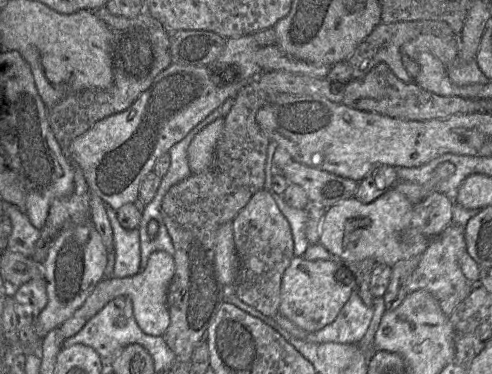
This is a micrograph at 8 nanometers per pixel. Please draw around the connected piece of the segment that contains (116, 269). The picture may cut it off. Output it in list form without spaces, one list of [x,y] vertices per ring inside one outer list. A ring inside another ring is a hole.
[[[107,205],[106,211],[113,229],[115,258],[108,257],[104,277],[134,276],[139,273],[141,261],[139,229],[123,228],[117,219],[117,210]]]

